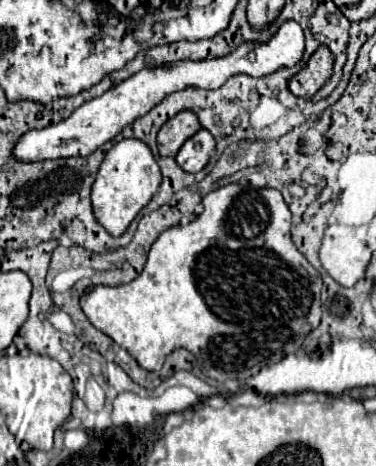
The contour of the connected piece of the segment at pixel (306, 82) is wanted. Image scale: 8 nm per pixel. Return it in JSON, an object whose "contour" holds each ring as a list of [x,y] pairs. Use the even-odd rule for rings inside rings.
{"contour":[[[320,46],[308,60],[308,64],[288,80],[288,88],[296,96],[314,96],[332,74],[332,54],[326,46]]]}

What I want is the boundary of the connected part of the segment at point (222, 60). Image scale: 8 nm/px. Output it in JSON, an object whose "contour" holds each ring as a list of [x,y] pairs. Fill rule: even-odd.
{"contour":[[[286,20],[268,42],[244,42],[230,54],[208,58],[208,60],[196,60],[196,62],[180,60],[180,62],[172,62],[156,68],[144,68],[138,74],[130,76],[128,80],[120,82],[118,86],[110,88],[102,96],[84,102],[78,110],[72,112],[68,120],[62,120],[56,126],[26,132],[14,148],[14,156],[22,162],[88,156],[98,146],[102,146],[104,142],[120,134],[124,126],[132,124],[136,118],[146,116],[154,106],[158,106],[172,92],[180,92],[186,88],[218,90],[234,74],[248,74],[248,76],[260,78],[284,66],[294,66],[302,58],[302,52],[304,52],[304,32],[298,22]]]}

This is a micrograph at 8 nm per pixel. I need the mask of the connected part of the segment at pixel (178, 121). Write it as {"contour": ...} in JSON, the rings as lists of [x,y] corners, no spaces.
{"contour":[[[190,110],[178,112],[174,118],[170,118],[158,132],[158,152],[160,156],[174,156],[180,146],[200,130],[198,116]]]}

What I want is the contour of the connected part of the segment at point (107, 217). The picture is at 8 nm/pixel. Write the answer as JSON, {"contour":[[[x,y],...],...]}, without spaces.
{"contour":[[[124,138],[116,142],[104,156],[94,186],[92,186],[92,206],[96,220],[112,234],[120,236],[128,224],[136,218],[136,214],[152,200],[160,186],[160,168],[154,160],[152,150],[136,140],[136,138]]]}

